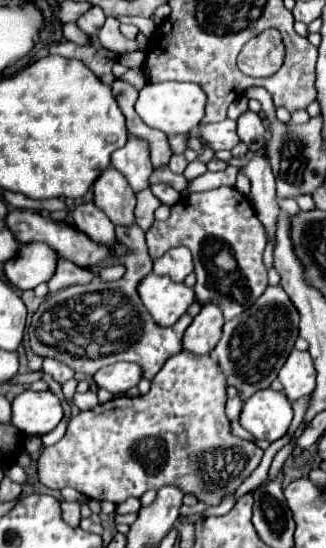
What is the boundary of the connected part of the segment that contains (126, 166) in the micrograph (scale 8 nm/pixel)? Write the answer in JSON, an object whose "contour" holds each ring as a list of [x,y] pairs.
{"contour":[[[128,134],[126,146],[112,154],[112,166],[126,176],[126,180],[134,192],[148,188],[150,186],[148,178],[154,170],[154,166],[150,162],[148,142],[134,134]]]}

